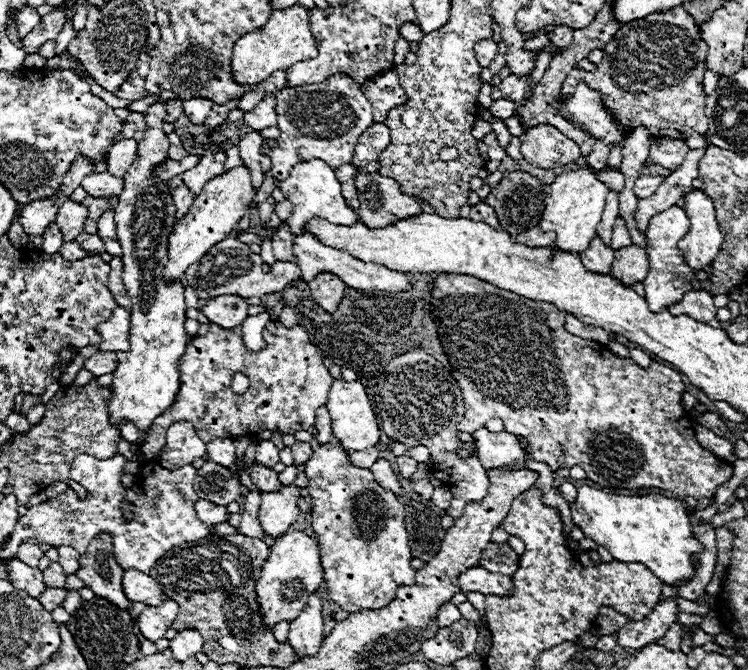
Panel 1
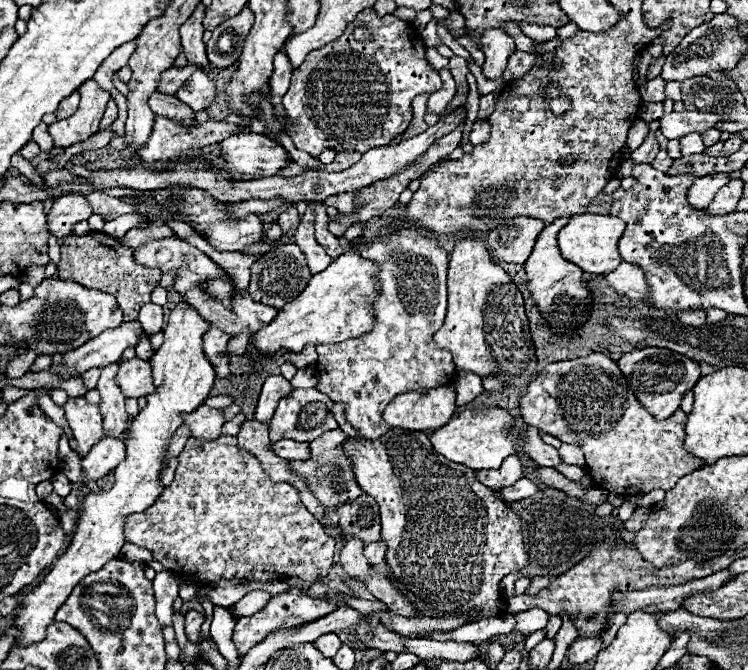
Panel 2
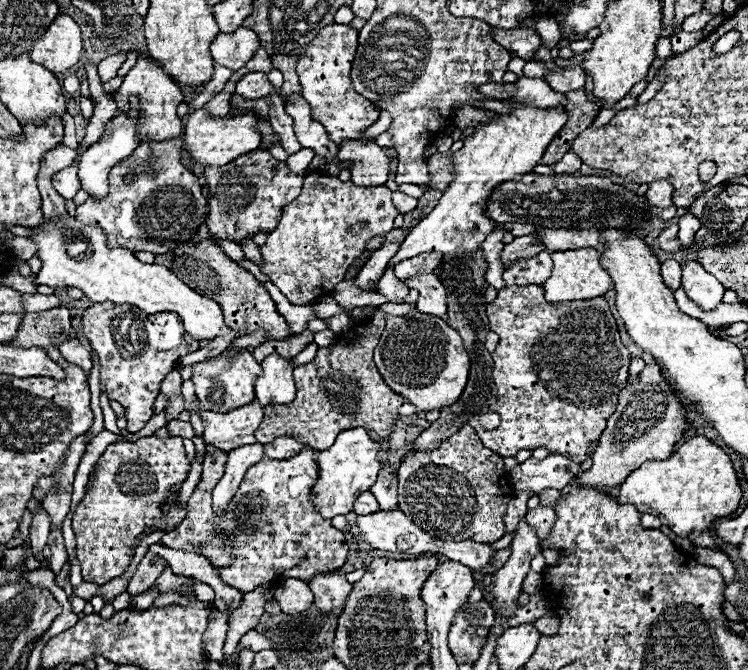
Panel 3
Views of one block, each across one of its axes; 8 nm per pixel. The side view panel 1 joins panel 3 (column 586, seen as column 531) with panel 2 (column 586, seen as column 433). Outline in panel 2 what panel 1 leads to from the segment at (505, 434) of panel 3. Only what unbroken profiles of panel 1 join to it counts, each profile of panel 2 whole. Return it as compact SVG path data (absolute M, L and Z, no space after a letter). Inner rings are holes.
M560 216L540 232L536 246L524 264L524 270L528 276L528 290L532 292L536 304L544 312L544 318L556 332L566 332L582 324L582 320L588 316L590 310L580 310L580 308L588 308L592 304L588 298L590 292L586 290L586 280L582 280L584 272L576 264L570 264L568 260L564 260L558 248L556 238L558 238L558 232L562 230L562 224L566 224L566 220L570 220L570 216ZM584 298L588 298L588 302L584 302Z

